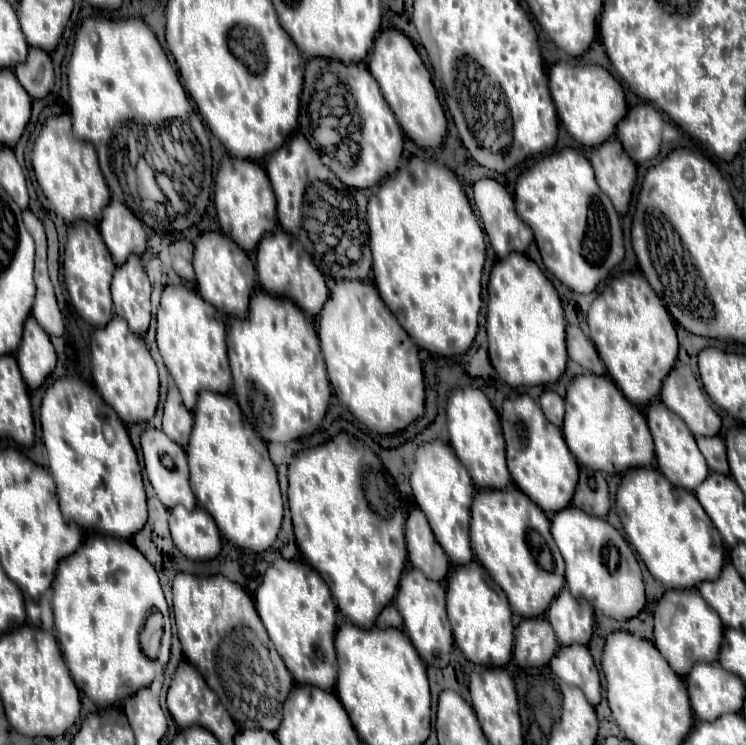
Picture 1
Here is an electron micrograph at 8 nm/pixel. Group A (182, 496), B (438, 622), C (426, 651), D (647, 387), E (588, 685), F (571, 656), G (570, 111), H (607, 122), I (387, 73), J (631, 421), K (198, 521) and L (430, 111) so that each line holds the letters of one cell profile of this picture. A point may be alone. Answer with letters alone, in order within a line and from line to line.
A
B C
D
E F
G H
I L
J
K

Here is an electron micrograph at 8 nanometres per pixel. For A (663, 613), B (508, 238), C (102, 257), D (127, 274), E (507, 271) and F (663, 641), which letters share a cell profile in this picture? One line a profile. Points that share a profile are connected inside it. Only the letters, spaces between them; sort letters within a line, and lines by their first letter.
A F
B
C
D
E

